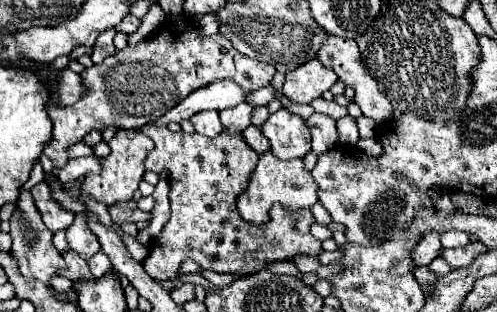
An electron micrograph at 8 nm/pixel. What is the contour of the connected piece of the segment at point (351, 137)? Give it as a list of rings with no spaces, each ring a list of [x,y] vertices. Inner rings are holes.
[[[346,115],[342,119],[336,121],[336,127],[338,127],[338,139],[340,143],[348,143],[348,145],[356,145],[358,143],[358,127],[356,127],[356,119],[352,115]]]

